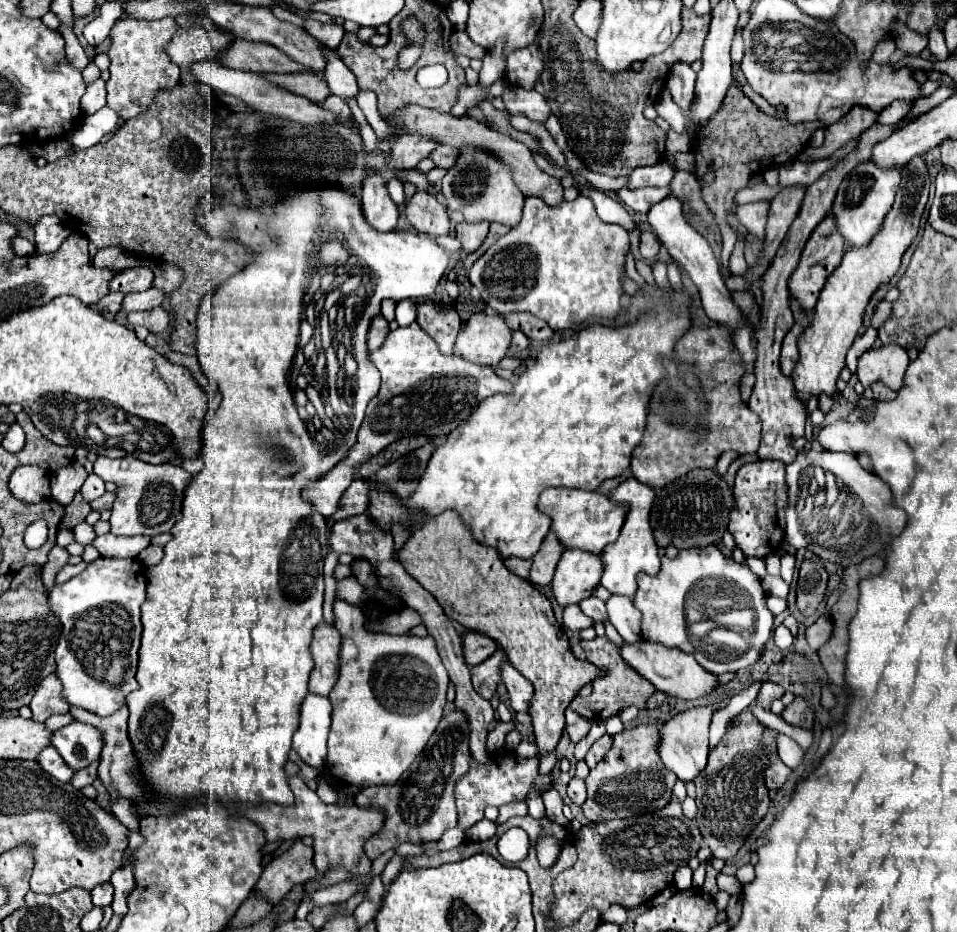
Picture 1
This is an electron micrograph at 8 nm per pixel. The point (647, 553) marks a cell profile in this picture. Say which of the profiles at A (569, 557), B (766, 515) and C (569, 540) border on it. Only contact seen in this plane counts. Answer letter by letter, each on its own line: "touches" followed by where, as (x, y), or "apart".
A: touches (603, 567)
B: apart
C: touches (623, 522)

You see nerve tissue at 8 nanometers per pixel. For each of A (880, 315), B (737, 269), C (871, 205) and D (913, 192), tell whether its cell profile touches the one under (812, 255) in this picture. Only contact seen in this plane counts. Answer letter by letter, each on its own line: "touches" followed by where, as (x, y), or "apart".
A: apart
B: apart
C: touches (837, 230)
D: touches (827, 279)

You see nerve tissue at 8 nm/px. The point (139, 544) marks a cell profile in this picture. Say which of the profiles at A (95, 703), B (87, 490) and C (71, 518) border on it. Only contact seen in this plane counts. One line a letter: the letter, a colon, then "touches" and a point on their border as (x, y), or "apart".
A: touches (119, 558)
B: apart
C: apart

